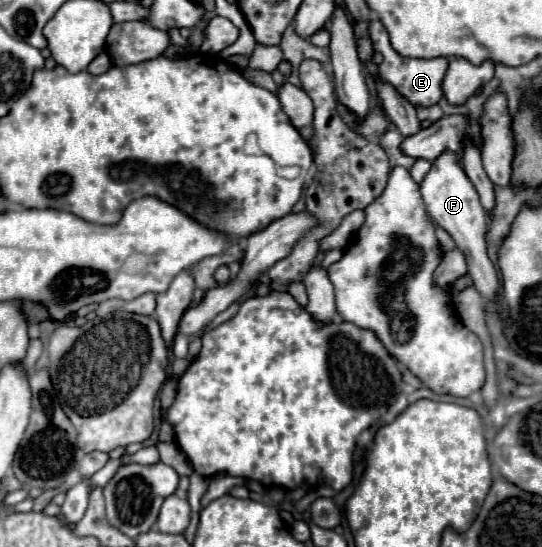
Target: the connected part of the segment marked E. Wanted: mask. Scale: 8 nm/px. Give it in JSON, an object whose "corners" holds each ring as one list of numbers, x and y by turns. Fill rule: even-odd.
{"corners":[[372,17,368,25,368,37,372,41,372,47,376,53,382,55,382,63,378,65,378,79,384,83,394,85,402,97,406,97,414,107,432,107,442,99,442,79,448,69,448,59,446,57,436,57,436,59,408,59,398,55,388,39,388,33,382,25,380,19]]}

